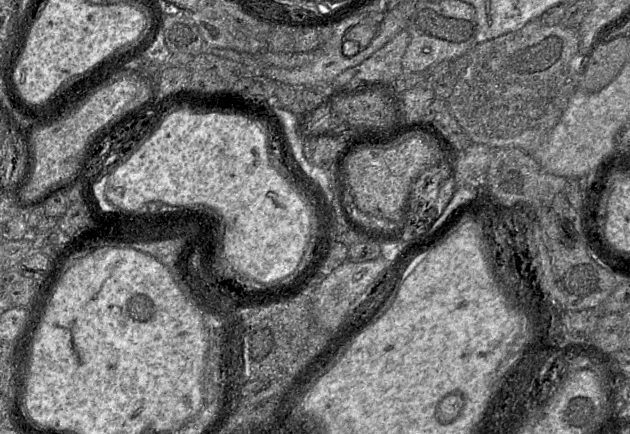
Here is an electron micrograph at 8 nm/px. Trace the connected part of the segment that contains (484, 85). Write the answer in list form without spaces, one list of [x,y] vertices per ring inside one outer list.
[[[539,19],[532,20],[516,31],[506,33],[482,43],[476,43],[470,50],[470,62],[468,66],[457,76],[457,83],[452,94],[446,101],[448,102],[452,116],[473,144],[482,144],[488,146],[490,149],[515,147],[528,154],[533,154],[543,143],[545,136],[557,124],[565,110],[570,96],[578,85],[579,74],[581,73],[583,63],[584,61],[580,61],[580,41],[577,28],[569,28],[561,24],[549,26],[543,24]]]

